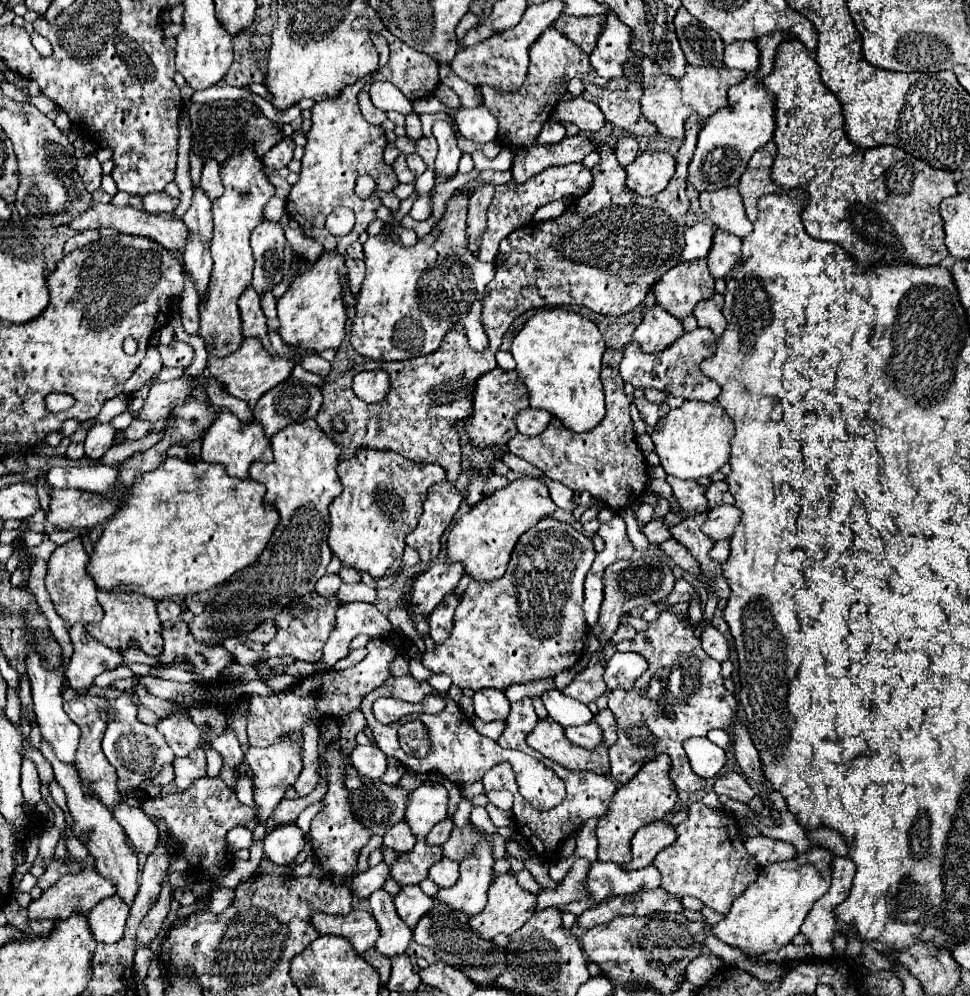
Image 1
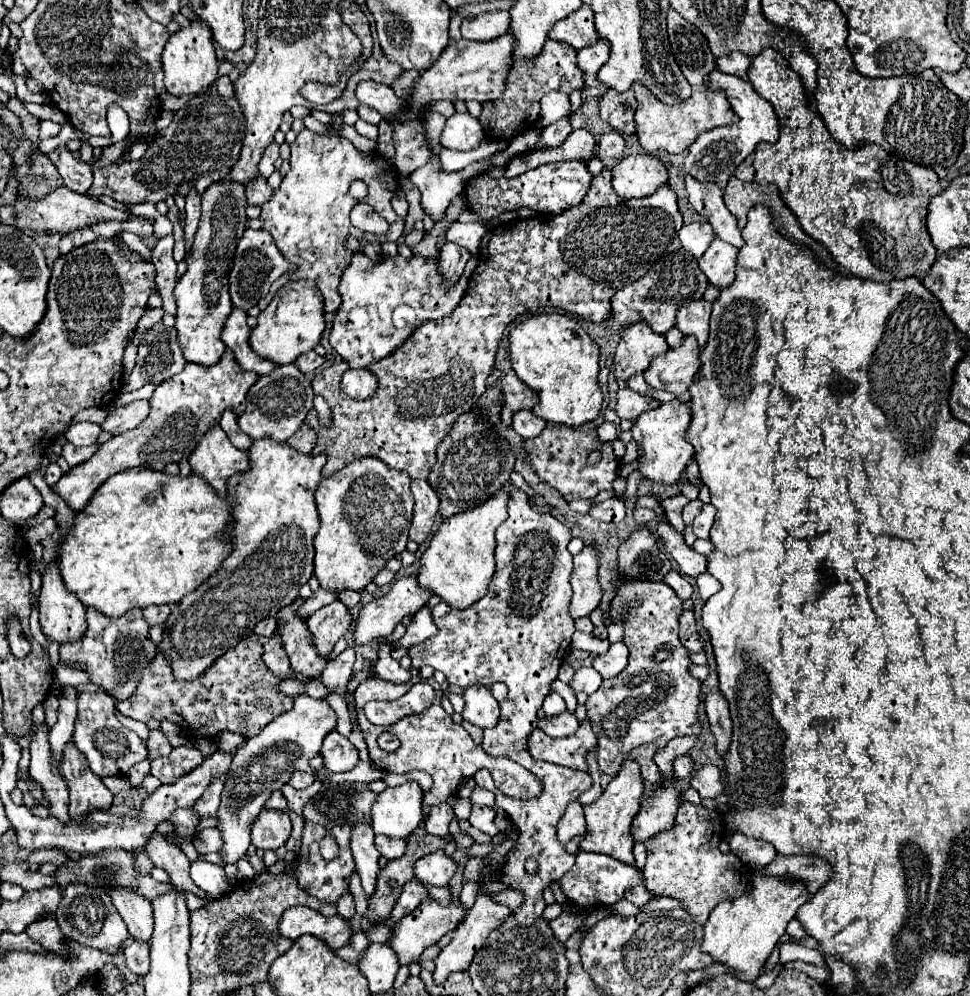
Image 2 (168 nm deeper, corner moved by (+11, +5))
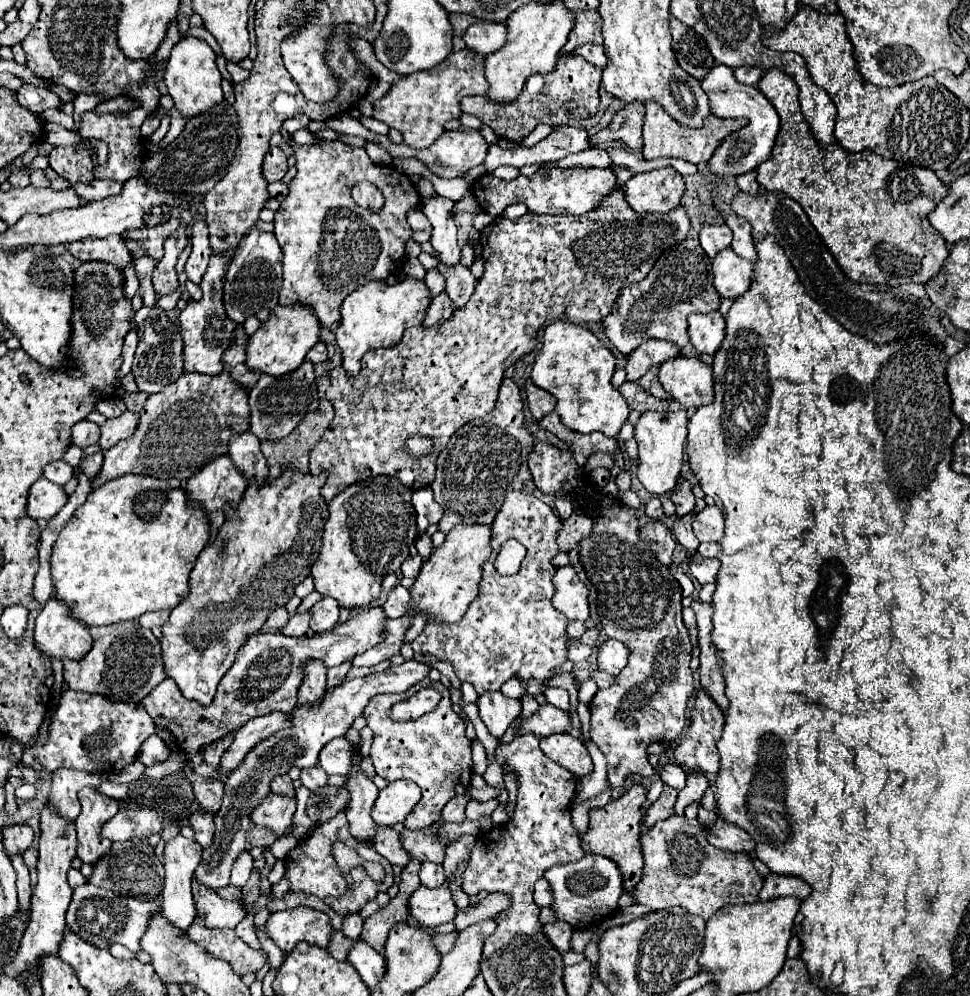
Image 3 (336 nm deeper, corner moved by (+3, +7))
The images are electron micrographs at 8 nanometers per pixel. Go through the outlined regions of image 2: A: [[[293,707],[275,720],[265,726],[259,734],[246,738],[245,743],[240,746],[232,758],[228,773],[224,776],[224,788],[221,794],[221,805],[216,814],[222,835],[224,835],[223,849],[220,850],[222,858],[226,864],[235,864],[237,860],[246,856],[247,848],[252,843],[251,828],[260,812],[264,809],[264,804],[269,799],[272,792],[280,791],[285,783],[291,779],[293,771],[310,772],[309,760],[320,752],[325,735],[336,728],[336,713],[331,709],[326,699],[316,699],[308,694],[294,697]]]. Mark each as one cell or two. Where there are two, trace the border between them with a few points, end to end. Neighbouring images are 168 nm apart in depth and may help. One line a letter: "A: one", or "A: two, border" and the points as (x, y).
A: one

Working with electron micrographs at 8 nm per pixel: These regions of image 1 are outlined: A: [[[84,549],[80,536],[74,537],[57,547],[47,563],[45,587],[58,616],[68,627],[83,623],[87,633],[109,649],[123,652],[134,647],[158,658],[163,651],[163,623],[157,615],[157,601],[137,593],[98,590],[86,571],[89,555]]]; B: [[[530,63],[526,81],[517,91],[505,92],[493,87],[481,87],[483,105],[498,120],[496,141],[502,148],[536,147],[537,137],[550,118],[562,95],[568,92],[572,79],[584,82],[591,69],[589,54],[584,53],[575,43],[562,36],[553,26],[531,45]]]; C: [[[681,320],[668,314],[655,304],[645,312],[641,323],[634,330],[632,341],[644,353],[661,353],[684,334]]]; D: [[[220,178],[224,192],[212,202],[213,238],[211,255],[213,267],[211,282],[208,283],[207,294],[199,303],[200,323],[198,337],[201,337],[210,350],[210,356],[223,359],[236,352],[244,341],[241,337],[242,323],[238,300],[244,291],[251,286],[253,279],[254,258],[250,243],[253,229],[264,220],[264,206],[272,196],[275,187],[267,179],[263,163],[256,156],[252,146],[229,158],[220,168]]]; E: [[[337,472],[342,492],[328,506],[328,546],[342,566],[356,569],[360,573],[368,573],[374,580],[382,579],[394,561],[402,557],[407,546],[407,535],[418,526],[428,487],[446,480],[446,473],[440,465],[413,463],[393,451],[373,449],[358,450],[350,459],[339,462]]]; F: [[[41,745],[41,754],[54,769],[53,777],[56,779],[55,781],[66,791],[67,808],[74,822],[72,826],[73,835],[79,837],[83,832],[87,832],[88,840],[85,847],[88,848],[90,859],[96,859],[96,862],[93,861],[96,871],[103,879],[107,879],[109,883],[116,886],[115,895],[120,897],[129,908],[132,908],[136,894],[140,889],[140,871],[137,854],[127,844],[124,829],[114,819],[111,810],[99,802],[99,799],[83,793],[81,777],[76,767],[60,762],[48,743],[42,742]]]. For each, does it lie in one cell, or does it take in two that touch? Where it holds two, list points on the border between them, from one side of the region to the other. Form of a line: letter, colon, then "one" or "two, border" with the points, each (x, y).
A: two, border (98, 590), (96, 599), (103, 611), (103, 616), (98, 622), (91, 622), (85, 626)
B: one
C: one
D: one
E: one
F: one

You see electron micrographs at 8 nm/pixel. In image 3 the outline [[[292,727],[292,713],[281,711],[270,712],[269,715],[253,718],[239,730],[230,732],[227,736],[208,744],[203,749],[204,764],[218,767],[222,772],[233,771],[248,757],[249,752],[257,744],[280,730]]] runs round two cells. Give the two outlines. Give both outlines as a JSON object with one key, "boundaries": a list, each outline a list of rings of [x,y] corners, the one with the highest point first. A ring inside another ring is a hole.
{"boundaries":[[[[281,711],[270,712],[269,715],[249,720],[236,731],[231,747],[221,758],[218,768],[224,773],[233,771],[243,763],[245,757],[248,757],[249,752],[252,752],[257,744],[276,735],[280,730],[291,727],[292,713]]],[[[230,732],[227,736],[220,737],[219,740],[208,744],[206,748],[203,749],[202,755],[204,758],[204,764],[211,765],[213,767],[219,767],[221,758],[225,755],[225,752],[228,751],[228,748],[231,747],[235,737],[234,732]]]]}

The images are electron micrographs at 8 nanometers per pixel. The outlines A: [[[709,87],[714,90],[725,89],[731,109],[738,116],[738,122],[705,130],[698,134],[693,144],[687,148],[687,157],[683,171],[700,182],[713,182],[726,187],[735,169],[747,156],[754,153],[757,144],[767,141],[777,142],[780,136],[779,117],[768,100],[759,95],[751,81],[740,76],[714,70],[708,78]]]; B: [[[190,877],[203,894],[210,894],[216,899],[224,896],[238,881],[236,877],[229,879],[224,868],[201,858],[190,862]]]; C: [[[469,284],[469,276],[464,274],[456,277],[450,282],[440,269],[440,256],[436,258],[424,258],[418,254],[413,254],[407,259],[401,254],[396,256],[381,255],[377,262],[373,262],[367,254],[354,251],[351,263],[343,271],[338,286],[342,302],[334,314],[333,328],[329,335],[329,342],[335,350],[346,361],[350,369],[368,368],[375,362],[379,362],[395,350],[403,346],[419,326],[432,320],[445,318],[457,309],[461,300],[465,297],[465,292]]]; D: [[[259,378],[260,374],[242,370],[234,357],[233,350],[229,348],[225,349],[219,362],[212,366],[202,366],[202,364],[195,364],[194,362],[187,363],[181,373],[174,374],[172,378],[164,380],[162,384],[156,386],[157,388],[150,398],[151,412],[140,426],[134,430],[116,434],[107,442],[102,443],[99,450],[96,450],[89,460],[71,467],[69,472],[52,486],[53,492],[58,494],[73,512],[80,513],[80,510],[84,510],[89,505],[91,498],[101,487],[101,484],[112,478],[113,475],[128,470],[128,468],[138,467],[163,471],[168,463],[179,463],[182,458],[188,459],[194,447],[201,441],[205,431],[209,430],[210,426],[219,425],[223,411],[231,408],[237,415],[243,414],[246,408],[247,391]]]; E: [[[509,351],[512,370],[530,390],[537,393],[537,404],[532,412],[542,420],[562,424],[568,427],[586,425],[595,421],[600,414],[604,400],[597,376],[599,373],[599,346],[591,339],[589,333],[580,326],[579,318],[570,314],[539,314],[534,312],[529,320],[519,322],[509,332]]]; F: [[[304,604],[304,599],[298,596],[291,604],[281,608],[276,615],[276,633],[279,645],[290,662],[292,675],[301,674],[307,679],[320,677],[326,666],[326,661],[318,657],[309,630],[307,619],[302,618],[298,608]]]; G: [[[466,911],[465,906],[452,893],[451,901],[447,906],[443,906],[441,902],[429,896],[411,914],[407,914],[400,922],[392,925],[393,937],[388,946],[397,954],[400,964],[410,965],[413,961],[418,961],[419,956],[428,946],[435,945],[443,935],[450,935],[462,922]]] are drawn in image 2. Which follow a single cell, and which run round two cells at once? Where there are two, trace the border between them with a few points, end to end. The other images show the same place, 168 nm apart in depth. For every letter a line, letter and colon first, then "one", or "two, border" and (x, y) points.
A: one
B: one
C: one
D: one
E: one
F: one
G: one

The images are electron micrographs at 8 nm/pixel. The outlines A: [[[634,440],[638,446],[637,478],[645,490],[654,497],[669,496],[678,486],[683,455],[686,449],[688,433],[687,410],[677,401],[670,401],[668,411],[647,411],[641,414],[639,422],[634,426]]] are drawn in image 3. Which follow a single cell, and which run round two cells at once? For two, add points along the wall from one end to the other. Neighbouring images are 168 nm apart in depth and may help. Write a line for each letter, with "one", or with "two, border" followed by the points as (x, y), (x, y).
A: one

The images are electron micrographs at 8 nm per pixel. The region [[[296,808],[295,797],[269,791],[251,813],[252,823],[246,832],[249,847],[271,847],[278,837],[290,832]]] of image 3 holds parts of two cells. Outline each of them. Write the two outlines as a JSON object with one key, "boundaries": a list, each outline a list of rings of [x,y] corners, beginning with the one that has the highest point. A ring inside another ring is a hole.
{"boundaries":[[[[269,791],[269,795],[265,796],[265,799],[261,800],[261,804],[253,809],[252,824],[269,828],[276,832],[278,837],[281,837],[292,829],[296,808],[295,797]]],[[[251,823],[246,832],[246,839],[249,847],[260,846],[262,848],[267,848],[267,846],[271,847],[271,845],[276,842],[278,835],[269,828]]]]}

